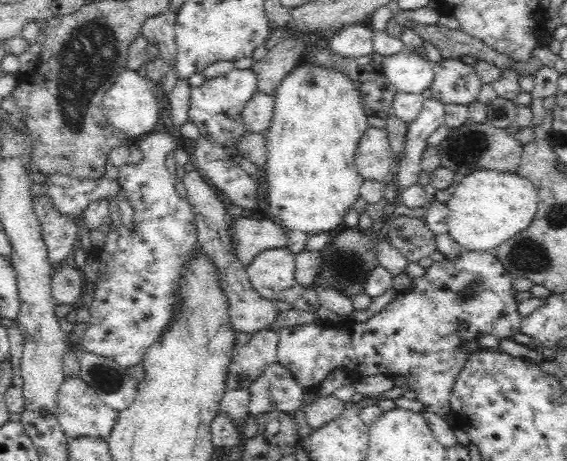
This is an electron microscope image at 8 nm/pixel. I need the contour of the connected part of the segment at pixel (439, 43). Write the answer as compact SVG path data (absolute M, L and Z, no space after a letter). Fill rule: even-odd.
M395 17L396 22L403 31L414 31L424 42L434 45L441 54L442 59L460 59L463 56L473 56L477 59L493 63L498 69L509 67L516 72L536 73L538 69L538 57L529 57L524 62L510 60L508 56L501 55L488 48L482 41L468 37L460 31L437 25L422 25L416 21L404 20Z

